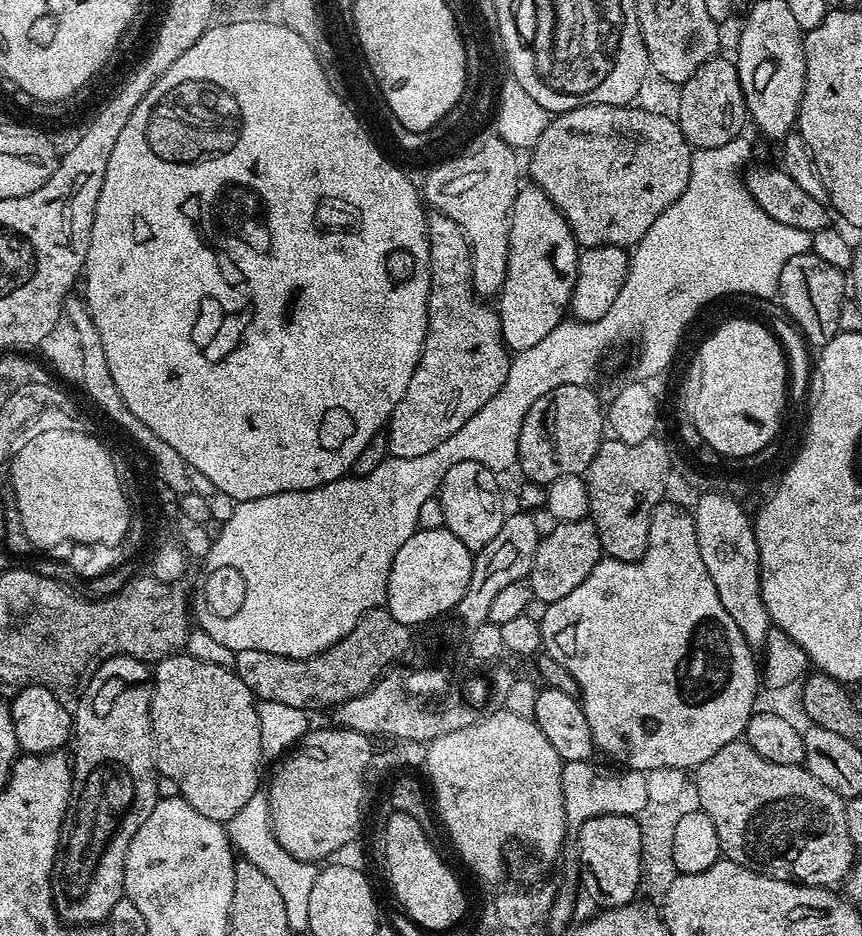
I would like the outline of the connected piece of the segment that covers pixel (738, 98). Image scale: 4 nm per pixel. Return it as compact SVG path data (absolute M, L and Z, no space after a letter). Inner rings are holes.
M717 54L698 66L679 89L680 105L674 116L693 149L726 146L726 142L745 131L744 123L747 125L750 120L736 65L731 59L723 60L722 57Z

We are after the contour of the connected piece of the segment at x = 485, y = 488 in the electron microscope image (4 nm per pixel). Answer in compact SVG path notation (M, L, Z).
M458 462L446 470L446 478L440 483L438 495L442 502L444 527L474 554L482 551L486 542L491 542L494 534L502 530L506 509L500 501L500 484L496 480L499 480L497 473L478 462Z

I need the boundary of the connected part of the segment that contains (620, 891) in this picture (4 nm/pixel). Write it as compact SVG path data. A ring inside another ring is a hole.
M610 813L591 817L581 826L575 840L580 855L580 884L582 892L588 895L601 909L617 908L633 903L636 891L642 888L640 859L642 858L642 834L640 821L636 816L619 816Z

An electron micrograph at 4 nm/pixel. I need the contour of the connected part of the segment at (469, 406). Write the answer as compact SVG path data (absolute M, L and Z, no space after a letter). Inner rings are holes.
M435 210L429 211L426 219L432 263L428 333L420 361L410 378L410 386L406 386L402 402L394 406L394 414L386 425L388 451L398 458L419 458L422 454L430 454L430 450L434 450L434 446L442 446L450 434L458 434L458 430L462 430L462 426L466 426L466 422L470 422L470 418L474 418L474 414L478 414L478 410L482 410L482 406L486 406L486 402L502 390L510 363L510 349L504 342L497 309L481 299L472 285L472 258L464 231L458 222L454 222L454 218L446 218Z

